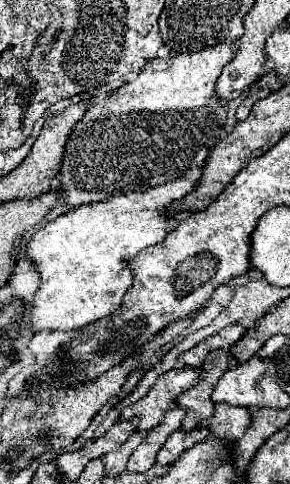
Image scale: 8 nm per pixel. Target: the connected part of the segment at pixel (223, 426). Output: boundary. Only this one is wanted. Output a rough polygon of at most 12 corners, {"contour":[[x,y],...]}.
{"contour":[[222,402],[200,422],[216,438],[236,442],[252,414]]}

